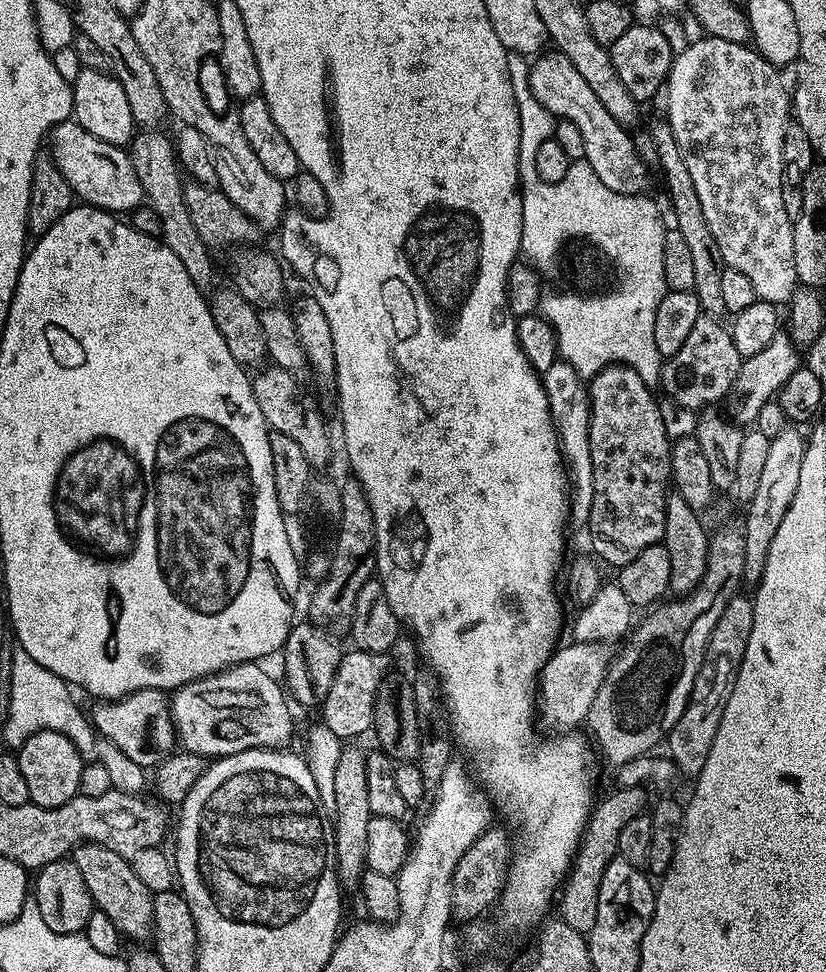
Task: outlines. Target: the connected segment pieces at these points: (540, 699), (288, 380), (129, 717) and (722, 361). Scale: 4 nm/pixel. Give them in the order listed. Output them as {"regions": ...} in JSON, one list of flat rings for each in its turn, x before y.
{"regions":[[[571,642,557,647,552,657,544,664,538,677,538,695,534,704,538,709,538,720,549,728,549,733,564,734,578,724,583,725,588,719,588,711,594,702,594,694,598,694,598,686,602,686,604,675,610,663,609,645,581,644]],[[268,366,255,374,257,376,251,377,254,398,258,402,258,410,262,410,269,429,294,438,294,442,302,446,302,454,306,454,306,462,312,465,313,469,320,470,326,467,328,459,332,456,332,440,328,437,328,424,324,421,315,398,296,381,299,380,297,373]],[[143,688,123,696,121,700,105,700,95,706,97,708,90,712,90,719,97,737,118,746,122,753,145,770,155,769,177,747,170,700,161,689]],[[701,314,698,322,690,329,686,343,678,350,678,354,667,357,660,370,659,387,669,401,679,408,703,410,715,405,715,400,723,401,728,395,734,378,738,378,741,357,734,350,731,331,720,325,719,319]]]}

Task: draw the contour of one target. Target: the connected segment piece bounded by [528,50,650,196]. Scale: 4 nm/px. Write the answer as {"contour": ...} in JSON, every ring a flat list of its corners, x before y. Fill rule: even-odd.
{"contour":[[555,50,541,53,529,67,528,81,531,92,540,105,557,119,573,122,581,131,584,159,604,186,609,186,615,193,625,193,627,196,641,195,648,190,646,188,650,170,637,156,633,135,625,125,618,123,607,113,606,106,595,97,594,90,587,85,582,74,578,73,574,64,564,54]]}

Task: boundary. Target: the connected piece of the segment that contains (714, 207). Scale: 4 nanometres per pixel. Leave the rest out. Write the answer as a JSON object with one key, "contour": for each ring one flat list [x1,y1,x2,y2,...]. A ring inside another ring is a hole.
{"contour":[[701,35,701,40,693,39,685,48,675,53,668,71,666,85,669,88,669,102,666,105,666,119,670,130,674,130,674,142,678,142,678,150,682,150,682,162,686,162,686,171,694,181,694,191,702,201,702,211,706,214,706,223,710,226,710,234,714,234,714,242,718,242,718,250,722,250,722,258,727,267,739,270,750,278,757,297,777,306,784,306,791,301,798,288,796,271,794,270,794,234,793,220,786,214,786,206,782,206,782,182,784,181,784,159,782,158,782,142,790,123,790,88,784,85,780,77,781,69,769,60,763,60,755,47,738,42,726,42,726,38]]}

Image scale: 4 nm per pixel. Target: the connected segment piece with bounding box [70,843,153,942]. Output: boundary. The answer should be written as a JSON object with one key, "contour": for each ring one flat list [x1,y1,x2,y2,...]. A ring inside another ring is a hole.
{"contour":[[79,844,71,849,70,859,86,881,86,890,90,890,93,905,114,922,121,937,128,936,132,942,144,942,153,935,152,930,152,897,142,882,138,882,138,874,134,874,129,857,114,854,114,850,106,850,101,844]]}

